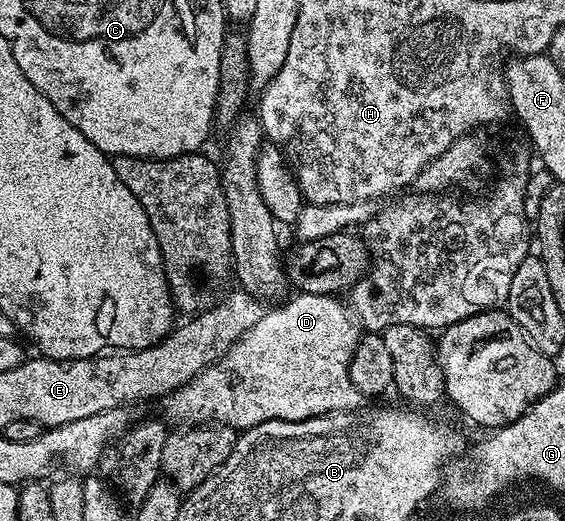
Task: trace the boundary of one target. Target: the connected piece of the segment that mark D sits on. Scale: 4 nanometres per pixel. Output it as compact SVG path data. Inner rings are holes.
M299 292L293 296L272 307L275 308L272 312L271 309L264 311L261 322L246 332L217 363L198 372L176 392L169 393L165 397L166 419L179 420L175 422L183 426L217 423L246 430L270 420L307 420L311 416L348 412L360 407L365 398L349 378L349 362L355 353L361 328L353 319L348 305L344 301L342 304L338 295Z

